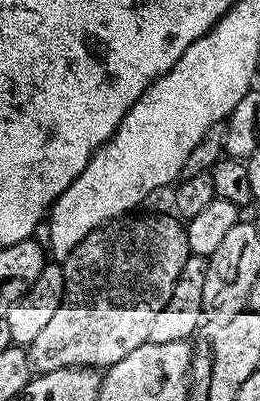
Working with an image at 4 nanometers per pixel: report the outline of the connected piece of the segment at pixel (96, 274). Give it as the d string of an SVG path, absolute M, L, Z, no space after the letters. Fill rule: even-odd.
M162 213L134 216L138 215L127 215L109 225L101 225L61 262L64 275L62 302L56 307L56 315L52 315L52 320L28 347L30 368L35 374L61 369L105 371L149 341L156 314L168 299L172 299L172 287L176 287L176 279L180 279L180 271L184 271L184 263L192 254L185 224L177 216L165 217Z

